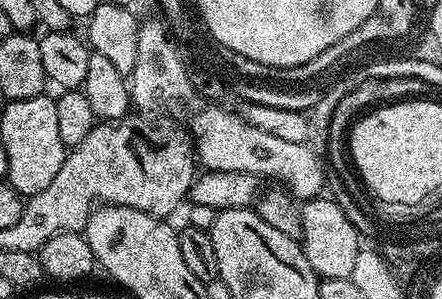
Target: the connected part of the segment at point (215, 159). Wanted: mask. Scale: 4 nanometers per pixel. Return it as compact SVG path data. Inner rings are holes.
M209 103L206 105L206 109L199 110L198 113L195 114L194 117L191 118L189 121L189 129L191 132L193 132L193 137L191 136L191 145L192 148L195 150L196 160L199 162L200 168L202 170L211 173L218 173L219 171L247 171L248 173L253 173L259 179L265 179L265 177L274 177L274 179L277 180L274 182L280 183L282 186L284 186L284 188L289 190L289 194L292 195L292 197L297 198L297 200L302 203L311 200L312 197L322 196L324 189L321 188L323 188L325 185L325 173L327 174L327 169L326 166L323 164L323 161L323 166L321 166L320 159L317 158L311 150L309 150L310 146L308 144L300 145L299 143L290 143L284 141L283 139L278 139L276 135L267 135L267 131L259 131L259 127L251 127L251 123L247 123L236 112L228 113L227 110L220 109L220 107L222 107L220 104Z

